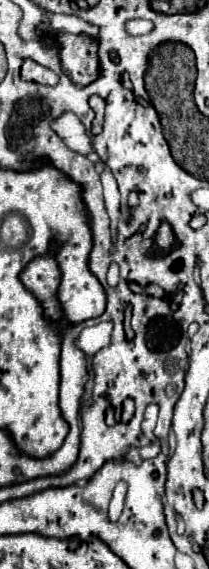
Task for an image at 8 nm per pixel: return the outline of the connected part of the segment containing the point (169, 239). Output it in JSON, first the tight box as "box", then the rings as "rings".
{"box":[156,223,176,253],"rings":[[[162,223],[160,229],[158,229],[158,233],[156,233],[156,249],[160,253],[168,253],[174,245],[176,245],[176,239],[174,239],[174,233],[172,233],[170,225]]]}

